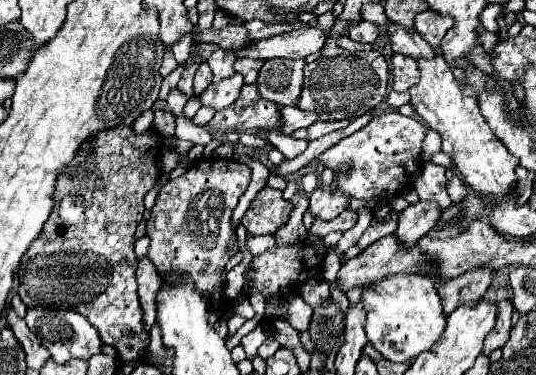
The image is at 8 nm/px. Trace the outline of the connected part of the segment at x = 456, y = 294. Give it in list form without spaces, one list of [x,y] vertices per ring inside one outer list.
[[[471,269],[455,279],[439,283],[437,291],[443,297],[445,315],[451,315],[461,303],[479,303],[491,283],[491,273],[493,269]]]

